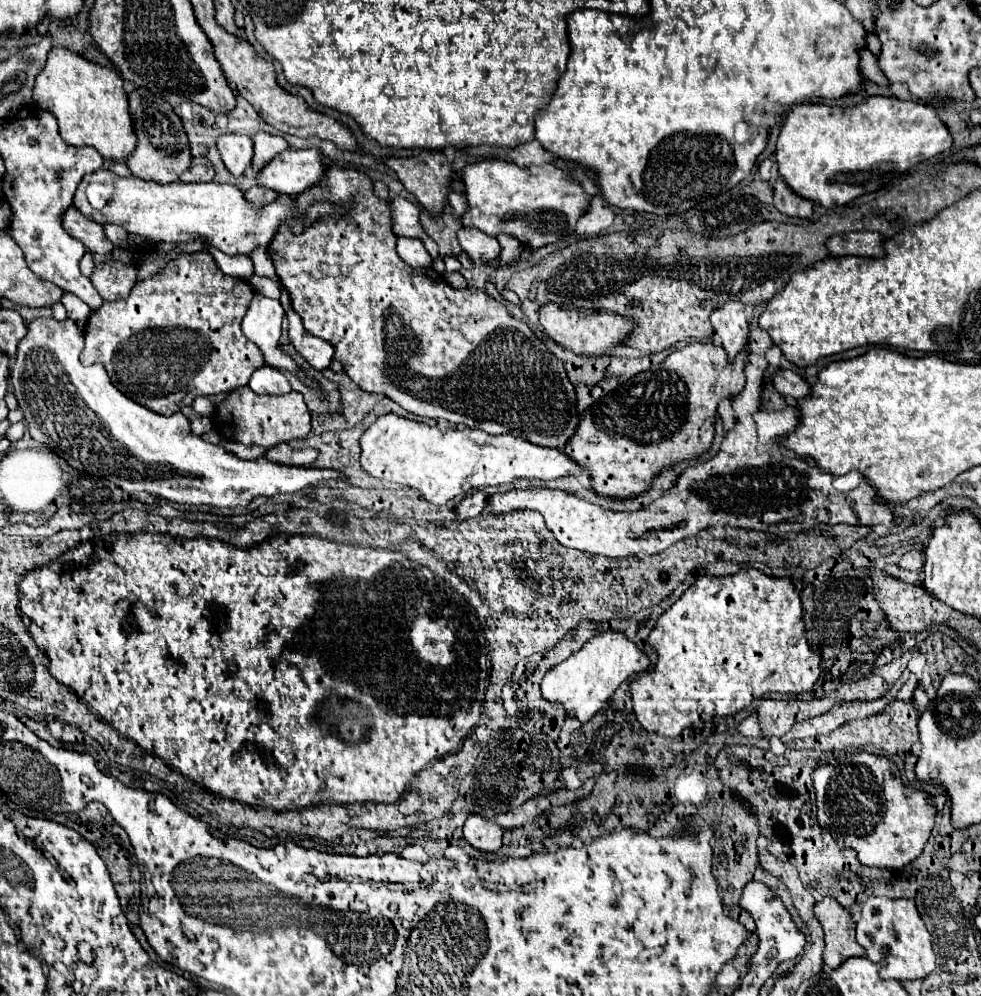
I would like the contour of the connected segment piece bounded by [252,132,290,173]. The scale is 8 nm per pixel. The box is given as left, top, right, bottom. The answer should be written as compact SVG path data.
M266 132L254 134L254 156L252 167L258 173L276 154L288 150L290 146L286 142L272 142L272 136Z

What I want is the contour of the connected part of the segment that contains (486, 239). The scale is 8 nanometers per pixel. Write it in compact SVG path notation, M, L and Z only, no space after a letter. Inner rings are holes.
M462 228L458 232L458 240L460 240L460 246L464 248L464 252L476 264L484 264L484 262L496 260L500 256L500 244L498 244L498 240L494 236L484 234L482 230Z

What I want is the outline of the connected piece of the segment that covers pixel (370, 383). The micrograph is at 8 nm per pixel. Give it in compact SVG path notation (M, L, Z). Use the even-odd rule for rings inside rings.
M330 164L328 178L324 182L320 182L320 186L314 186L312 190L306 190L304 194L298 196L300 206L308 206L308 202L316 202L316 198L328 198L332 202L348 202L348 198L356 198L356 210L352 210L352 214L348 214L348 218L344 218L344 222L320 222L320 226L312 226L312 230L304 230L304 234L300 234L300 236L280 234L280 238L276 238L276 242L272 242L272 246L268 248L268 254L274 260L276 272L282 280L282 284L290 292L292 308L302 318L306 332L310 332L312 336L318 336L322 340L328 340L336 346L334 358L344 364L346 374L356 384L360 384L362 390L384 394L412 414L434 418L434 420L442 418L454 426L462 424L462 426L470 426L470 428L482 428L488 434L516 434L516 436L520 436L536 446L564 448L564 444L568 442L568 438L576 430L578 408L576 408L574 388L568 382L568 376L566 376L562 362L534 336L534 332L526 326L526 322L514 320L506 312L506 308L500 302L496 302L492 296L488 296L484 290L478 290L478 288L454 290L432 268L412 268L412 266L404 264L396 252L396 236L394 236L392 224L390 224L390 206L388 206L388 202L380 202L378 198L372 198L372 190L368 190L368 186L372 186L372 180L364 172L344 170L344 168Z

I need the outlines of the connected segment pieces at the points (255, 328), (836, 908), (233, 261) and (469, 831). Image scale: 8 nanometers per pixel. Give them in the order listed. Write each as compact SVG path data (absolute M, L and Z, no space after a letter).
M256 294L256 298L252 300L252 304L242 320L242 332L248 340L252 340L262 350L264 362L268 366L290 372L302 384L316 390L316 394L324 396L322 392L318 392L318 382L314 378L306 376L306 372L280 348L282 318L284 318L284 308L280 306L278 300Z
M824 896L820 902L816 902L814 914L824 928L824 964L828 968L838 968L850 956L866 954L866 950L856 942L856 924L852 922L850 912L844 906L840 906L832 896Z
M203 240L204 245L209 249L218 268L222 268L226 274L236 276L240 280L250 280L254 276L254 264L248 256L228 256Z
M470 814L464 824L464 838L478 850L494 852L502 846L502 828L482 814Z

